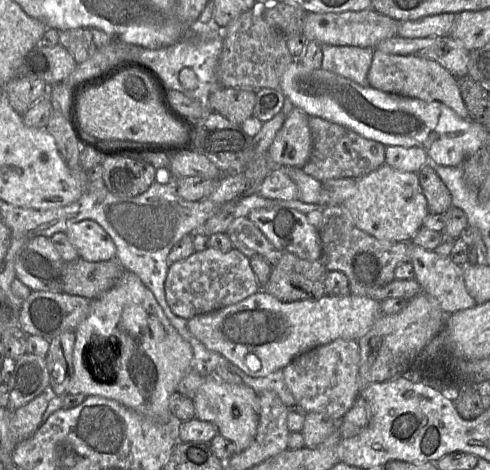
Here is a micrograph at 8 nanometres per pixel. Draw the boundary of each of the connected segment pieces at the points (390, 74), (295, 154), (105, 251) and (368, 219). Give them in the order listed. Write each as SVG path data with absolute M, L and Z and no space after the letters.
M374 49L367 81L370 87L383 92L424 101L441 102L459 117L468 119L468 110L461 95L458 79L434 60L413 55L387 54Z
M297 107L286 117L267 151L276 166L302 168L308 161L312 150L308 121L309 116Z
M82 220L65 231L79 258L100 262L116 259L116 246L110 235L93 220Z
M387 164L357 179L355 193L339 206L346 210L359 230L378 240L390 242L410 242L417 231L423 227L423 221L429 214L417 173L399 171Z

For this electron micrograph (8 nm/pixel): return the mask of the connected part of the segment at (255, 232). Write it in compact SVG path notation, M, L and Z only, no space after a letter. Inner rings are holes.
M248 217L235 218L226 230L233 248L246 257L251 258L256 254L276 257L280 260L283 252L277 250L258 227Z

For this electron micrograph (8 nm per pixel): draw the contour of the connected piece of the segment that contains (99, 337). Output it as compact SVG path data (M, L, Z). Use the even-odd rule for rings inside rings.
M126 271L114 287L92 299L89 314L74 332L73 374L68 393L115 400L157 422L174 420L169 409L169 400L171 395L177 392L180 381L193 369L192 347L170 323L152 292L135 273ZM96 366L100 371L99 377L95 377L91 372L92 370L97 373Z

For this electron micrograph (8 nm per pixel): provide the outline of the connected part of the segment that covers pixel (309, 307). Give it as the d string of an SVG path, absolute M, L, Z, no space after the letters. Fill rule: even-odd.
M260 289L238 303L190 318L187 327L207 349L221 354L246 375L261 378L284 369L299 355L336 339L358 341L382 315L381 302L353 294L281 302Z

